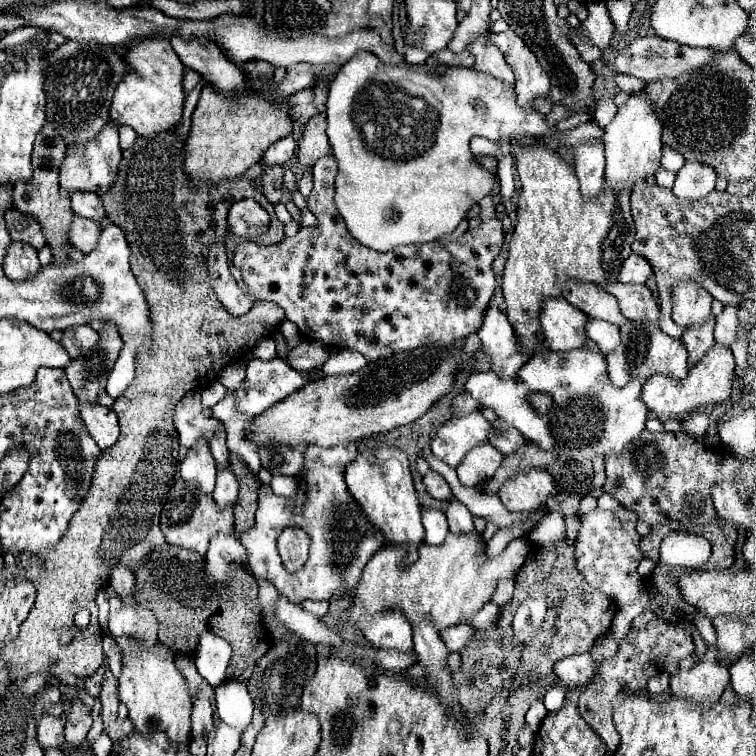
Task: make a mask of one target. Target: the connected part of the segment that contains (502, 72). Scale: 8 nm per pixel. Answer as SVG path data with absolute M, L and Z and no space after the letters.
M490 28L484 30L484 34L476 36L476 38L468 44L468 50L470 50L470 52L474 54L474 58L476 58L474 70L492 74L492 76L496 76L498 80L508 82L510 86L514 86L512 68L508 68L508 64L506 64L506 60L504 60L504 54L490 42L488 36L490 36Z

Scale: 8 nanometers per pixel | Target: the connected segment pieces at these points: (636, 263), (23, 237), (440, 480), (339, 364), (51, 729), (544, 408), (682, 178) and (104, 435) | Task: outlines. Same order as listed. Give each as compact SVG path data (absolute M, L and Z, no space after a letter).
M630 254L626 258L626 262L620 268L618 280L620 282L632 282L632 284L644 284L648 280L648 276L652 276L652 268L648 264L646 258L638 256L638 254Z
M10 208L4 214L4 218L6 218L6 226L8 226L8 232L10 232L12 240L26 242L26 244L34 246L36 250L40 250L46 244L38 222L34 222L30 216L18 212L16 208Z
M428 470L422 480L424 480L424 486L426 486L426 492L428 492L432 498L436 498L436 500L448 500L448 498L452 496L448 482L446 482L444 476L440 476L438 472Z
M336 350L332 352L332 356L328 358L328 362L324 364L324 374L332 374L332 376L340 376L340 374L350 374L350 372L358 372L366 366L366 358L360 352L354 350Z
M44 714L38 720L38 742L42 748L60 748L64 744L64 722L58 716Z
M532 393L528 398L534 409L542 415L546 414L553 405L553 399L547 393Z
M686 162L676 174L672 192L680 200L700 200L714 190L714 184L716 184L716 172L712 172L708 164Z
M80 404L78 410L80 418L88 428L88 434L96 440L96 444L102 450L110 448L118 440L120 426L112 408L104 408L100 404Z

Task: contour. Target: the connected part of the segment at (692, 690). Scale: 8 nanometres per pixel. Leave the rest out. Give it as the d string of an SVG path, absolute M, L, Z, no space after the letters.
M700 660L692 668L688 670L680 668L676 674L672 674L670 690L674 696L694 698L696 702L702 702L704 706L710 706L722 696L728 680L730 676L726 666L722 666L720 662Z

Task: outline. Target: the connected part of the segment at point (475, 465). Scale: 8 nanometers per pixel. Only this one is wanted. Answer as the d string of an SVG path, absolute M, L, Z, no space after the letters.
M488 442L478 444L476 448L472 448L472 452L468 452L468 456L464 456L460 466L456 468L460 482L464 486L484 490L484 484L492 480L496 468L502 464L502 458L504 456Z

